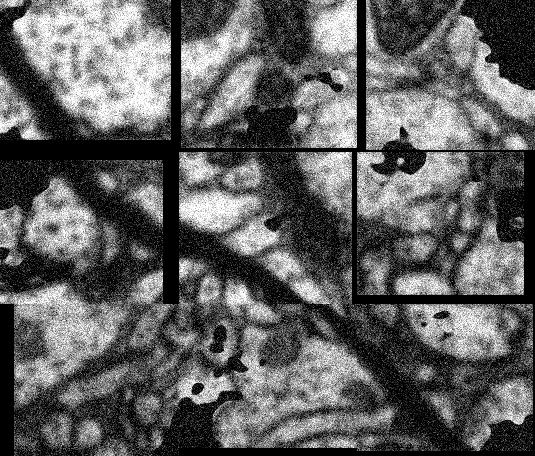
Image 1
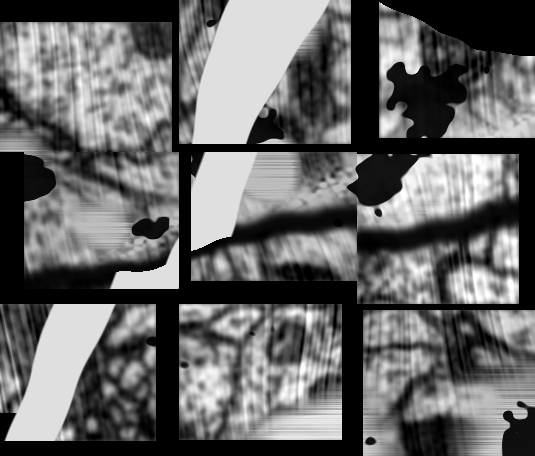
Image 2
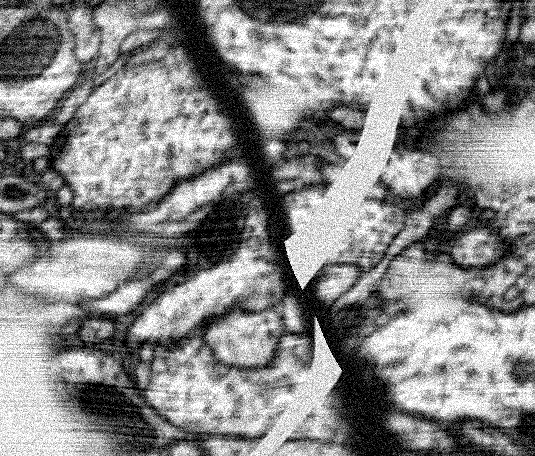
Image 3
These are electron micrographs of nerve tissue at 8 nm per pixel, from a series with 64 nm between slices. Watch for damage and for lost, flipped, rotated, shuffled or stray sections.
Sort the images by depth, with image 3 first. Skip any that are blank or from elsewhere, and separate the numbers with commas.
3, 1, 2

